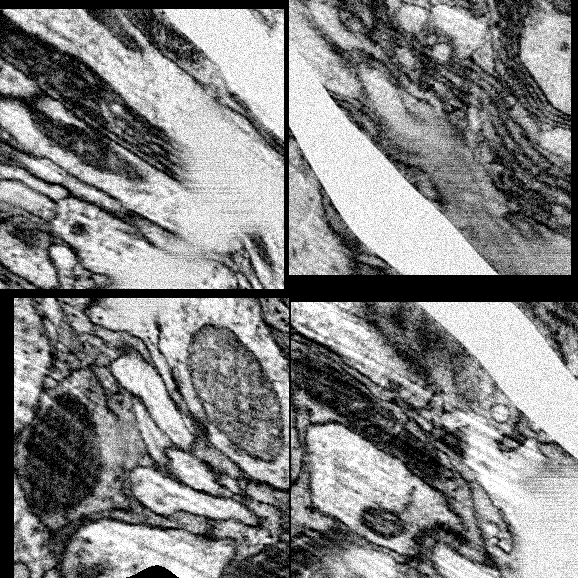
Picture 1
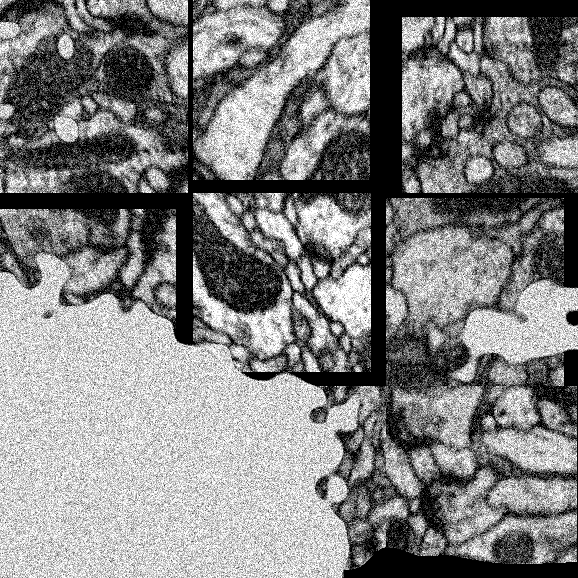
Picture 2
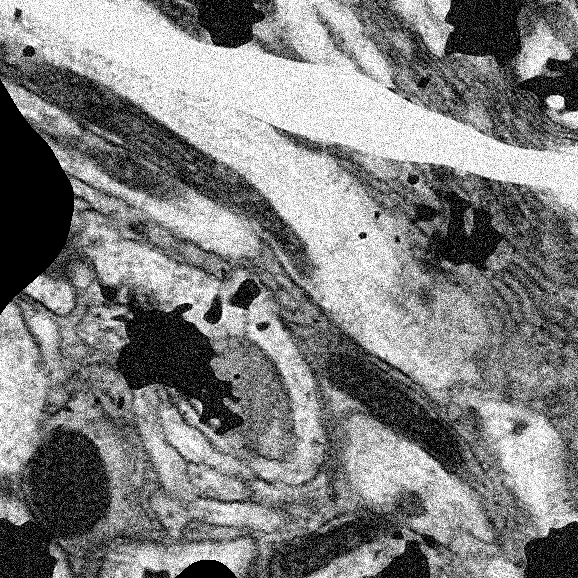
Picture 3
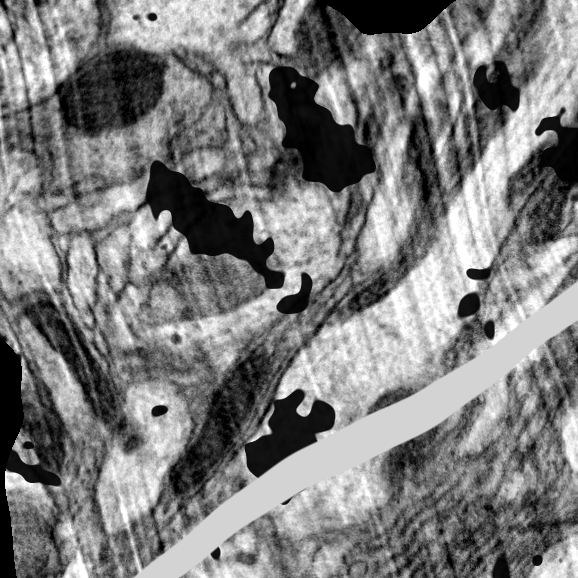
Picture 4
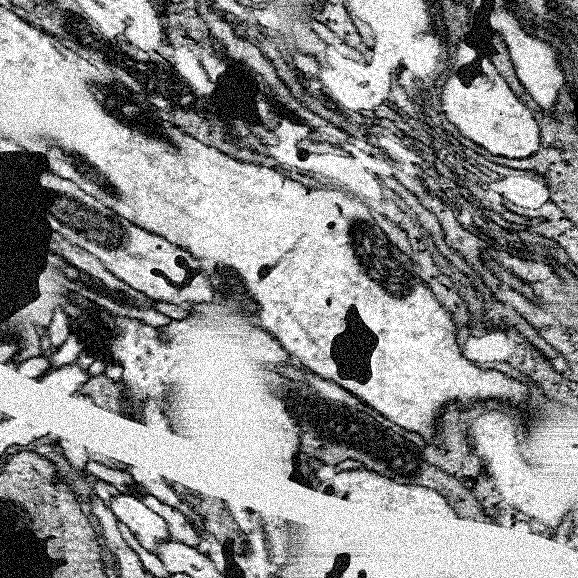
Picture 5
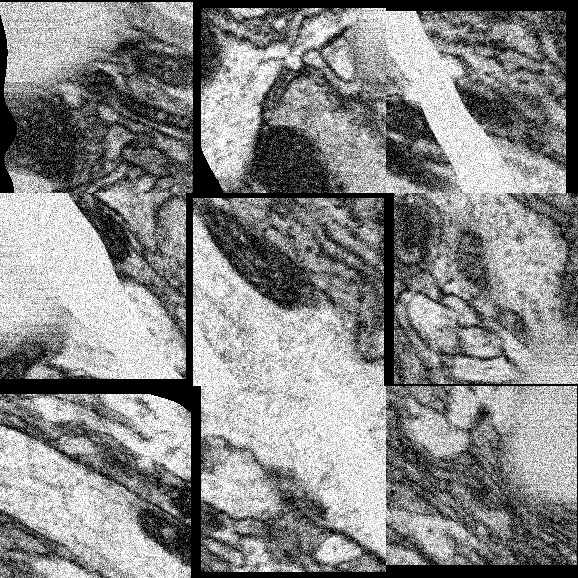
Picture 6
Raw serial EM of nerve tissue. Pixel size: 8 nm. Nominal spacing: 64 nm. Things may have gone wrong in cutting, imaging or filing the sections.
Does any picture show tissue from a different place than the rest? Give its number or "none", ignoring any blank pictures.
2

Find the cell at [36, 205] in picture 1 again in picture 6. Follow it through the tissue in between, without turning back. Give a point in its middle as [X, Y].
[75, 96]

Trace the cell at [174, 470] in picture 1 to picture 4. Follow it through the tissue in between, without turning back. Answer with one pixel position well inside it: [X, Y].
[110, 255]

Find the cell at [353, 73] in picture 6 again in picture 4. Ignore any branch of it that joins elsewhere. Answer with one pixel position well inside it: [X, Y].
[96, 211]

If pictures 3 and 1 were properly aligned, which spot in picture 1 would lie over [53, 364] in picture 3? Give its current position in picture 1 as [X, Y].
[58, 337]

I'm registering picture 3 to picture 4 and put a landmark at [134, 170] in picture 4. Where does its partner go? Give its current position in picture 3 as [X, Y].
[146, 460]

